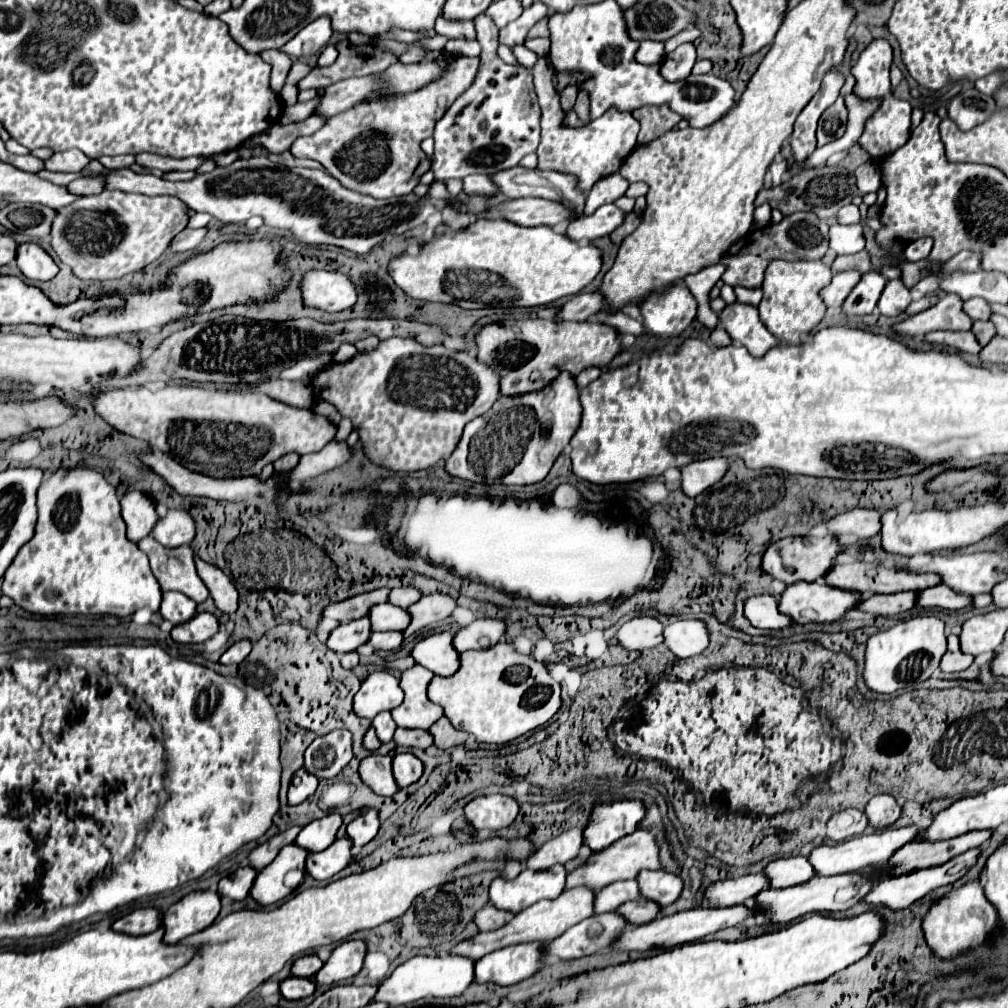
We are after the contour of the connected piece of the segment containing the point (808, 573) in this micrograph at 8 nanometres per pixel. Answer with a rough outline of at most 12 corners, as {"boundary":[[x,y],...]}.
{"boundary":[[825,539],[775,541],[761,561],[763,573],[787,585],[815,581],[839,551]]}

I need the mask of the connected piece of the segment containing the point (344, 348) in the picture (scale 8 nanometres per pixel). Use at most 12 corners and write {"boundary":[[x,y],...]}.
{"boundary":[[345,343],[331,363],[347,363],[357,355],[355,345]]}

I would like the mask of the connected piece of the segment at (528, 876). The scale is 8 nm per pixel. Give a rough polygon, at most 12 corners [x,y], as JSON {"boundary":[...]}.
{"boundary":[[565,867],[525,869],[511,881],[495,877],[495,907],[519,913],[565,887]]}

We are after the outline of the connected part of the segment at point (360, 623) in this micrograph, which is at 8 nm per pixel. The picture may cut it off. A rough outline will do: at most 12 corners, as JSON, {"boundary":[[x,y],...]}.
{"boundary":[[367,617],[331,631],[327,647],[355,651],[371,635]]}

